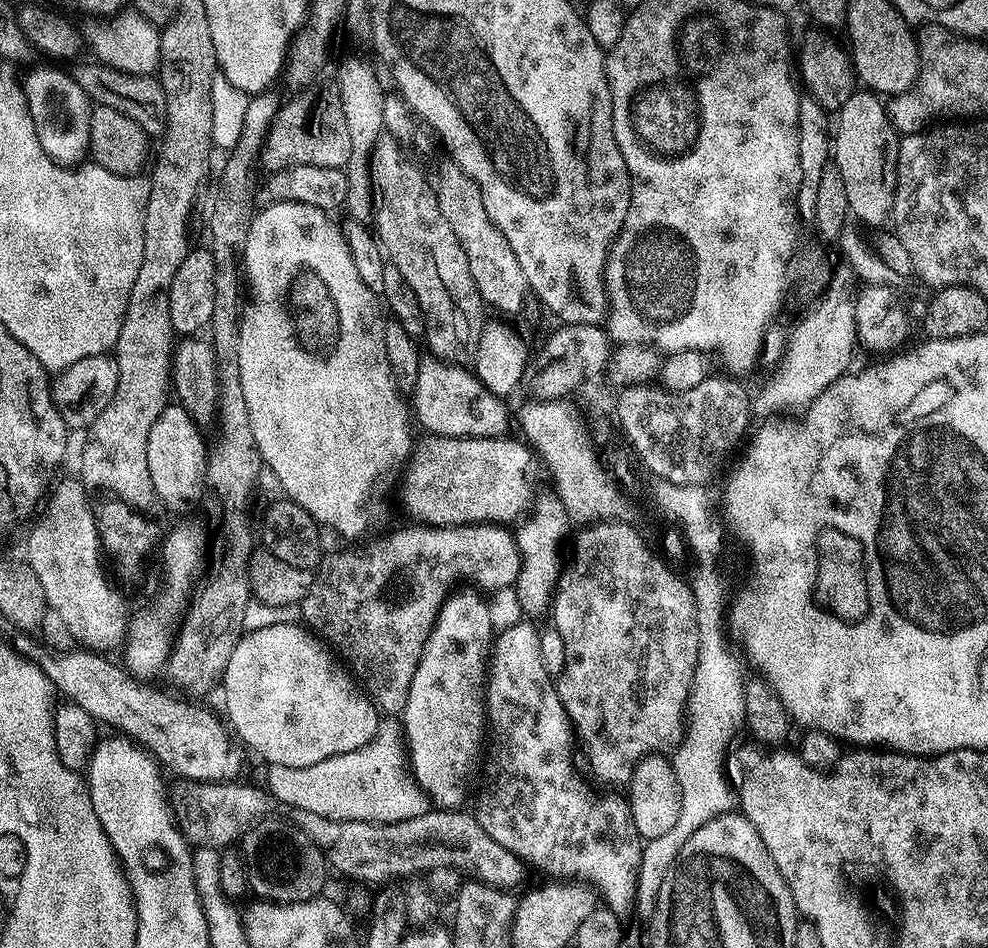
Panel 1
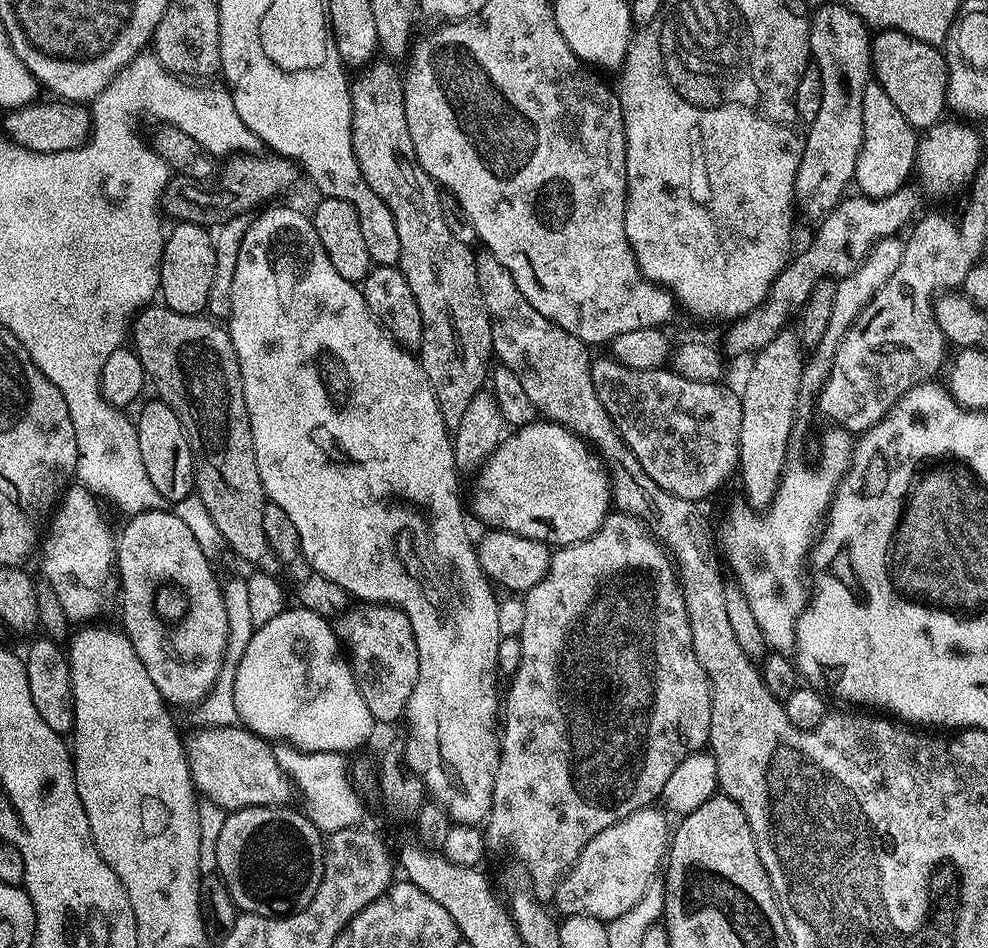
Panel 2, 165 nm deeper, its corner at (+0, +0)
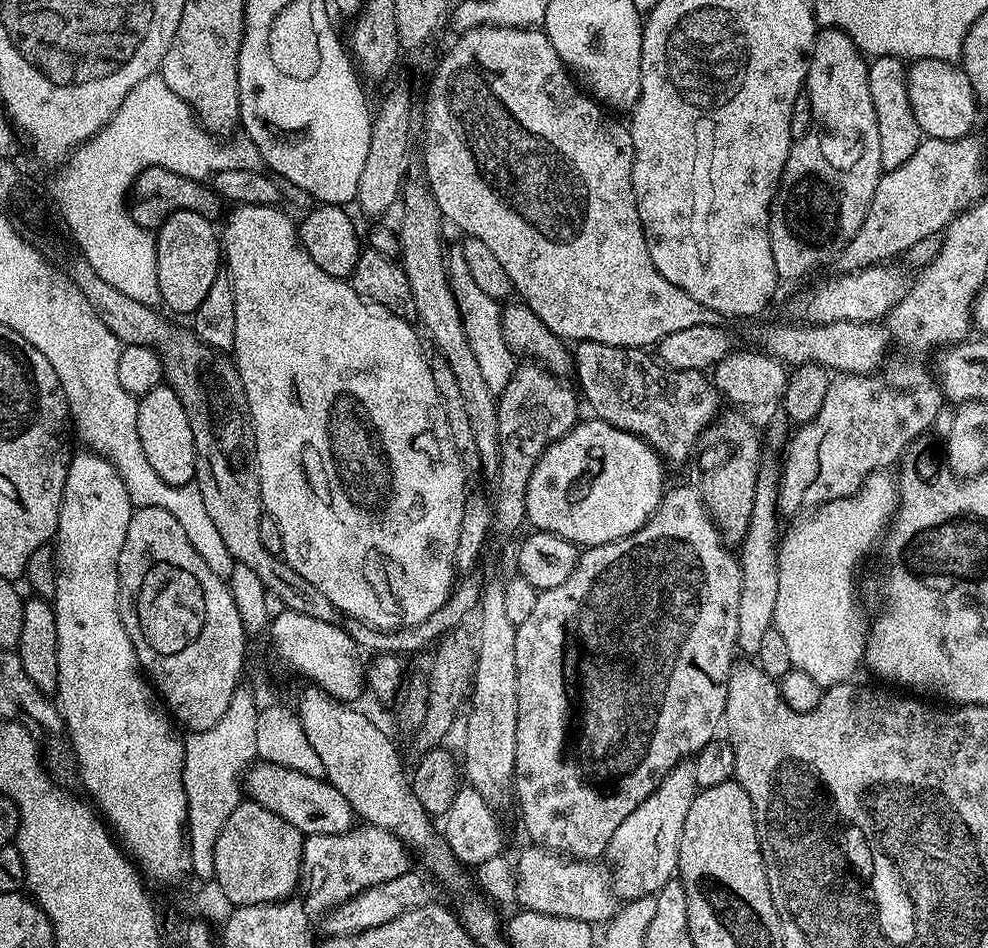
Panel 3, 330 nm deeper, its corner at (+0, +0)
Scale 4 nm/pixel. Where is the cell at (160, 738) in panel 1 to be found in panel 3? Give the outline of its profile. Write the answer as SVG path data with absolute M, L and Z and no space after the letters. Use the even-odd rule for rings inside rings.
M256 762L249 767L242 784L254 803L266 806L266 810L278 814L278 818L286 818L290 826L294 826L305 836L342 834L351 832L354 827L354 813L350 802L346 802L346 798L342 798L342 794L334 790L327 778L307 776L286 766Z

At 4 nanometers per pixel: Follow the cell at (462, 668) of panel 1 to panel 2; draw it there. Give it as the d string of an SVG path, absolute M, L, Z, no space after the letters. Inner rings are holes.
M274 206L265 207L259 213L261 216L255 217L246 230L238 253L233 289L230 293L230 302L233 303L232 314L226 320L226 327L234 342L234 350L240 363L242 390L246 398L246 410L254 438L254 454L258 458L258 474L262 478L264 495L271 503L286 510L287 516L294 522L294 528L301 536L300 555L304 560L308 559L312 572L330 578L330 582L338 582L340 591L347 592L349 597L357 601L387 602L389 605L400 607L410 618L418 650L418 682L414 686L414 694L410 694L406 713L408 734L406 733L404 761L419 776L427 795L443 808L449 821L473 826L483 825L487 821L488 811L492 805L494 778L500 761L498 700L496 704L498 646L502 639L498 630L500 605L498 596L492 593L494 585L480 565L480 554L474 543L474 536L472 540L471 534L468 533L468 524L464 521L466 504L465 501L464 504L460 501L461 477L458 475L454 458L450 429L444 424L442 414L438 410L438 402L434 398L434 390L422 370L419 359L401 348L384 331L364 301L363 291L346 278L342 278L338 270L334 270L330 258L326 258L326 250L322 248L322 242L314 230L311 219L292 208L270 207Z

